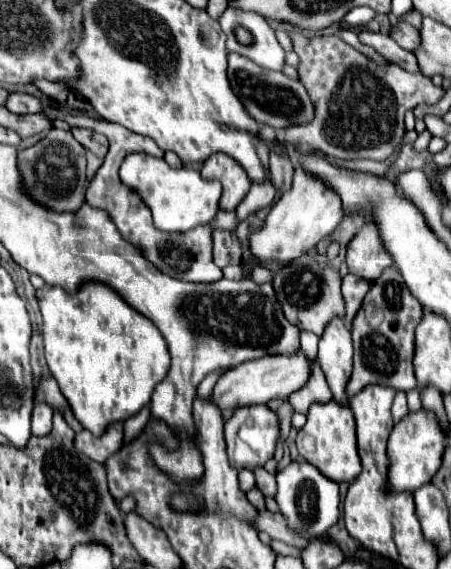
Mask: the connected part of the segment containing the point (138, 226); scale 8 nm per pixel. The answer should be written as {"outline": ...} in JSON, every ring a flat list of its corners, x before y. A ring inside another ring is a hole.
{"outline":[[47,106,45,115,52,121,56,119,64,120,70,127,90,129,108,138,110,151,104,157,104,165,100,167,100,171,96,173,94,181,90,183,90,187,86,191,86,203,90,203,90,207,106,211,108,217,112,219,112,223,116,225,116,229,120,231,122,239,126,239,128,243,140,247,144,257,150,263,154,263,168,277,174,277,174,279,180,279,180,281,190,281,190,283,220,281,222,269,216,267,214,261,212,261,212,229,208,225,200,225,200,227,196,227,196,229,192,229,188,233,176,233,176,235,156,229,154,223,152,223,150,209,144,205,144,201,138,197,138,193,128,189,126,185,122,185,122,181,118,177,118,169,120,169,122,159,126,155,130,155,134,151,144,151,144,153,150,153,150,155,162,155,162,149,154,143,154,139,132,133,126,127,120,127,118,123,108,123,106,120,98,121,88,118,89,116,86,114,64,116,53,106]]}

